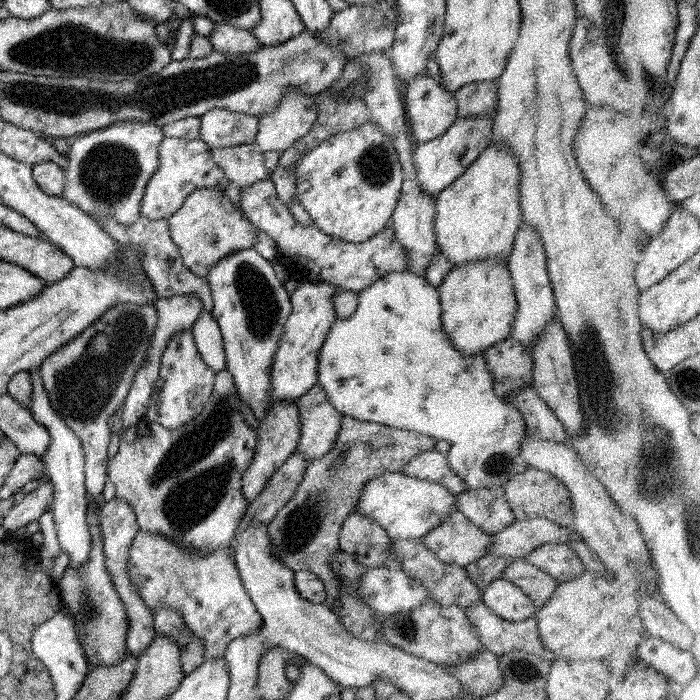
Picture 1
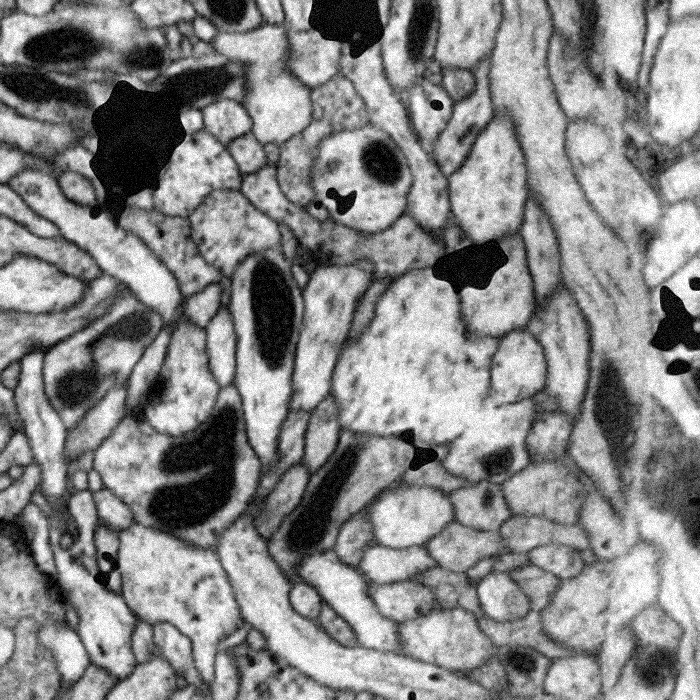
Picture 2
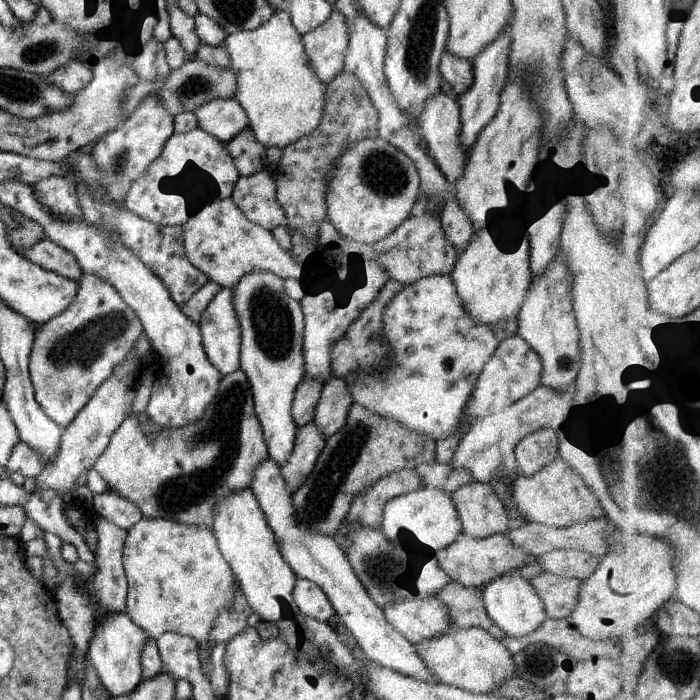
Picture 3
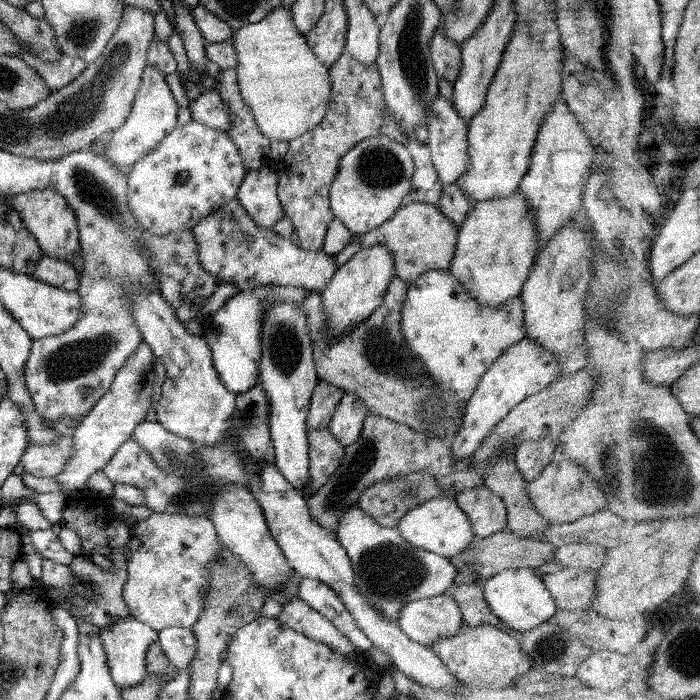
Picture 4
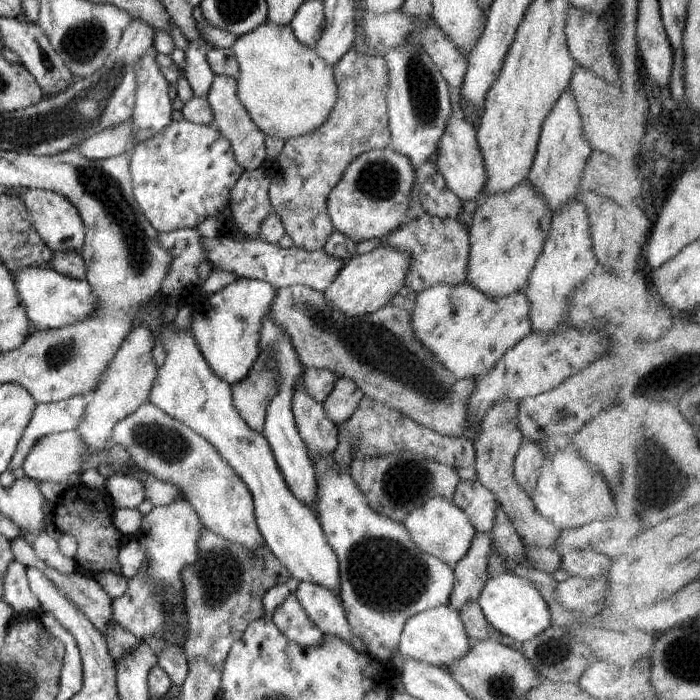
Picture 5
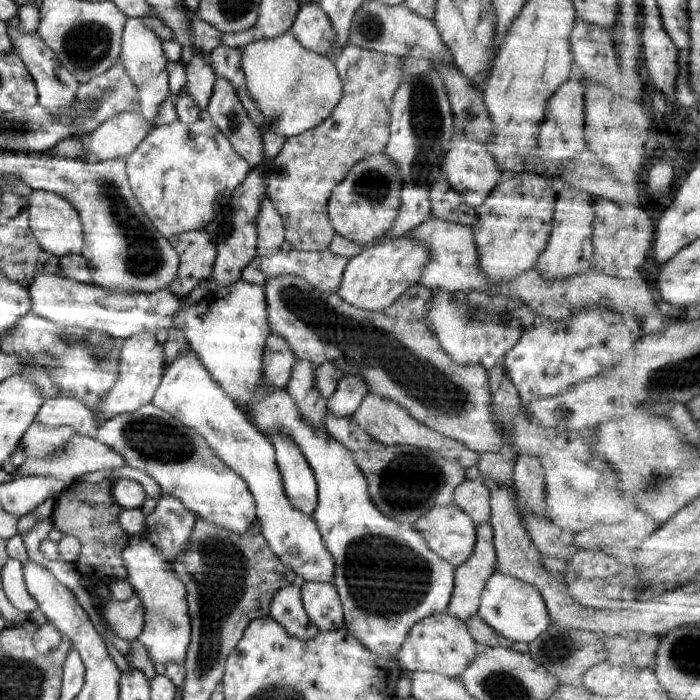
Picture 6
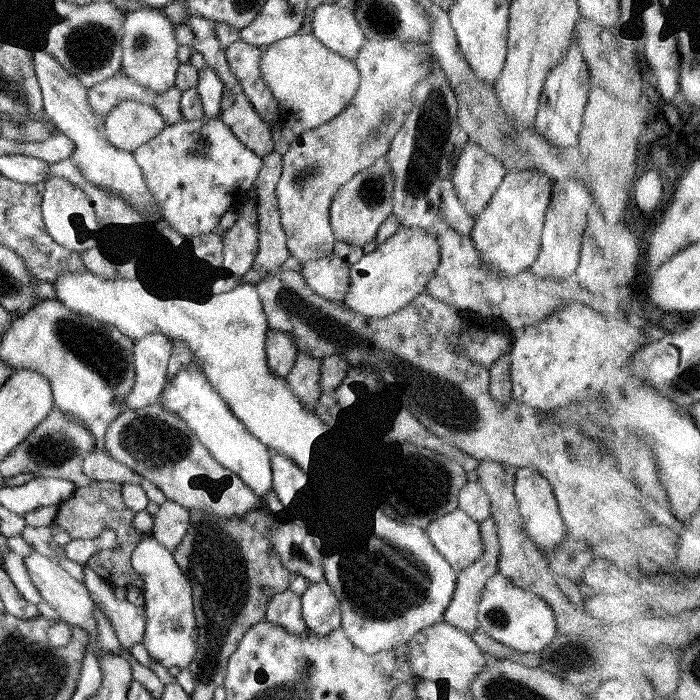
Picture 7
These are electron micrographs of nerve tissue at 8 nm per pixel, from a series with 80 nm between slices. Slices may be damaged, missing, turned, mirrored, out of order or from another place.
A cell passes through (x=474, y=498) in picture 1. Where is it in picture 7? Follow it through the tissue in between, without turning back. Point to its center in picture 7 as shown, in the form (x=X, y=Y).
(x=474, y=501)

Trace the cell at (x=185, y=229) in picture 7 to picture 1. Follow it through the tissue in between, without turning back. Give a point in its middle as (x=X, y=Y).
(x=183, y=167)

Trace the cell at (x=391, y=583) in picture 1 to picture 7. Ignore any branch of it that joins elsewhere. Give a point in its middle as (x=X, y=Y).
(x=444, y=655)

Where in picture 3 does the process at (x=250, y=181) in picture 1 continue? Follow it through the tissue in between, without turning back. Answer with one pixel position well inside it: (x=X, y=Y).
(x=250, y=157)

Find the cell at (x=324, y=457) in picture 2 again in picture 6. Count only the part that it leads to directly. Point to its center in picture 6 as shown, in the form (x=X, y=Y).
(x=352, y=389)

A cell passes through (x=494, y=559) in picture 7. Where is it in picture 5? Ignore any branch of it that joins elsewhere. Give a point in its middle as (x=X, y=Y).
(x=470, y=577)

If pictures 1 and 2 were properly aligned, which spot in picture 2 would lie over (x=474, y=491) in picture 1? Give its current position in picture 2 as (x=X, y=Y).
(x=467, y=494)

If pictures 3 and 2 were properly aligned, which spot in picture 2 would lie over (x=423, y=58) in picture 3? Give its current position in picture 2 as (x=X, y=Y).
(x=417, y=59)

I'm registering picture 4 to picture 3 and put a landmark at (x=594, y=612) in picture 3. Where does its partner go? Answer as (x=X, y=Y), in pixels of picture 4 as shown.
(x=600, y=603)

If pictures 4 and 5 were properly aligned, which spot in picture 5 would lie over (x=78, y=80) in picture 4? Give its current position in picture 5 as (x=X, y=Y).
(x=78, y=88)

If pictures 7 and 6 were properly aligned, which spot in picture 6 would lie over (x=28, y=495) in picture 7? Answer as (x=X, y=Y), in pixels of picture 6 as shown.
(x=24, y=490)

